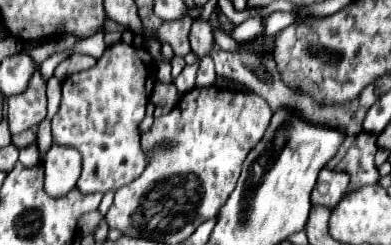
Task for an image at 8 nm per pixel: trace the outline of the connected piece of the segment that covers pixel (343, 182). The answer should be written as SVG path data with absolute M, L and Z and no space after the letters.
M325 167L321 169L317 185L311 193L311 205L313 207L323 205L323 207L333 209L341 201L347 187L349 187L349 175L341 171L331 171Z

